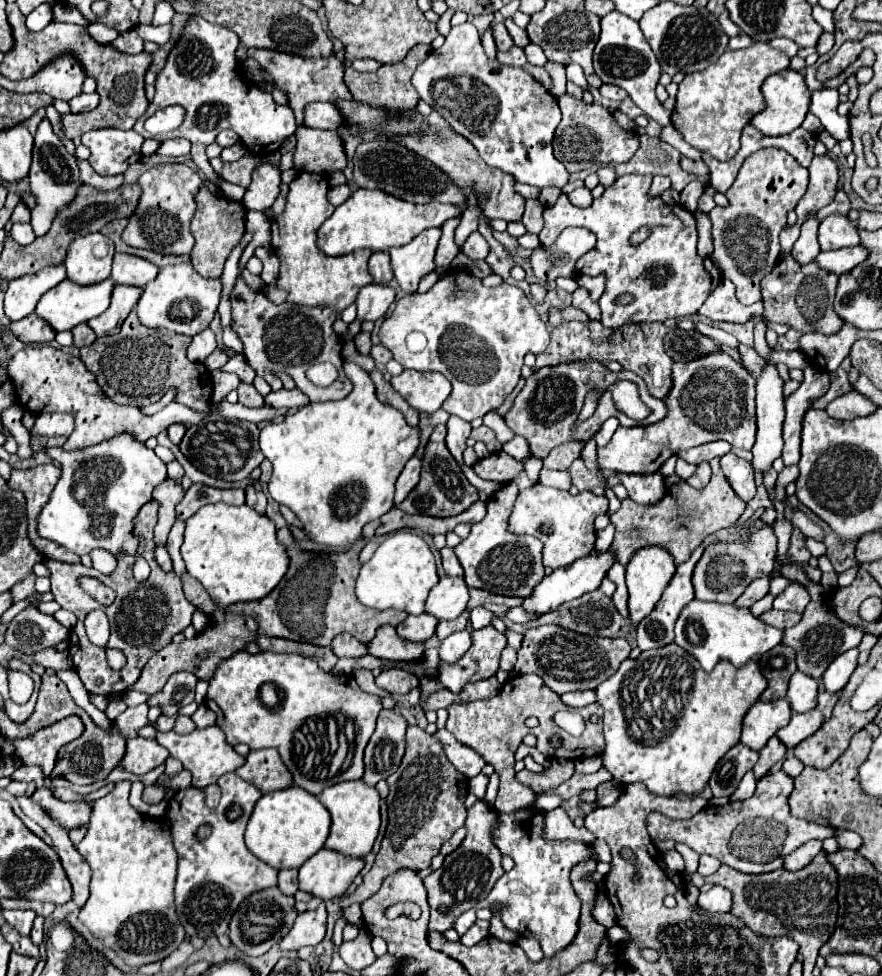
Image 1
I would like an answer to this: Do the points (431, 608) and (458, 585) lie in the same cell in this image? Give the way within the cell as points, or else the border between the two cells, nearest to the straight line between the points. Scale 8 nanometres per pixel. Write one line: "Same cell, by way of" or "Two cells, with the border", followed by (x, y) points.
Same cell, by way of (447, 600)

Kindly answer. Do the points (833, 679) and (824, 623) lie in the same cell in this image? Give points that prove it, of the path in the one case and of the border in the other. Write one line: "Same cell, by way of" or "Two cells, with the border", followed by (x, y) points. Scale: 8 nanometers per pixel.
Two cells, with the border (820, 681), (826, 668), (840, 654), (857, 648)

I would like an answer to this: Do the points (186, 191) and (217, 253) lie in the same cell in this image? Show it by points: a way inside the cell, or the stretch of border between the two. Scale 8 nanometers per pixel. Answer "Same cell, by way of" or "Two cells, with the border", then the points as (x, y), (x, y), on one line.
Two cells, with the border (193, 248), (195, 238), (190, 230), (190, 226), (198, 211), (197, 195), (201, 192), (201, 187), (204, 184)

